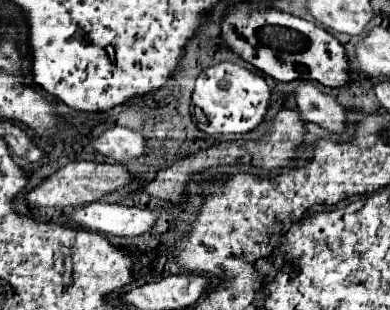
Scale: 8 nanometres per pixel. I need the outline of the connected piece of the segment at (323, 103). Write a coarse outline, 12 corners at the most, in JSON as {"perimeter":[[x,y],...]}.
{"perimeter":[[299,81],[295,101],[305,121],[341,133],[345,109],[313,81]]}

